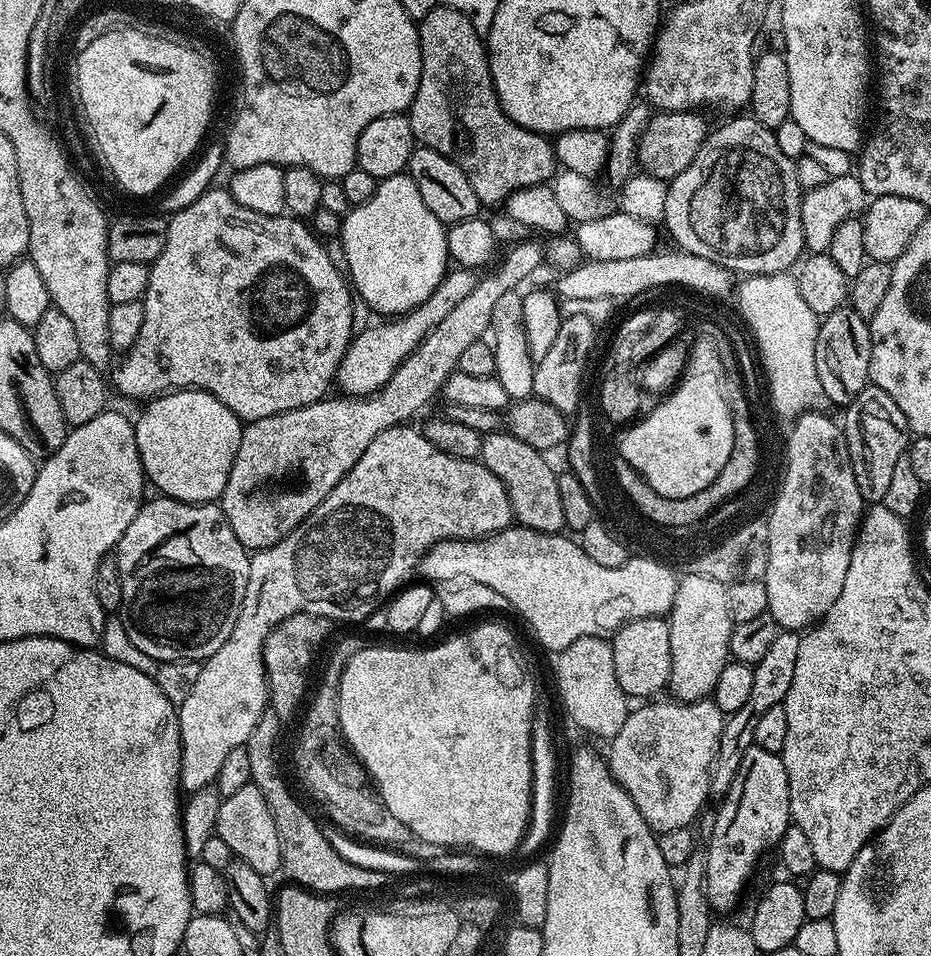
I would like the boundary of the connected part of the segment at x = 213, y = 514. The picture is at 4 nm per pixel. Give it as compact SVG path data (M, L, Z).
M156 499L160 500L141 503L139 514L126 526L126 534L122 534L114 549L122 578L122 619L126 634L130 634L130 642L138 650L150 654L157 662L203 662L230 638L230 630L238 622L250 574L250 552L238 542L219 503L183 504L181 500Z

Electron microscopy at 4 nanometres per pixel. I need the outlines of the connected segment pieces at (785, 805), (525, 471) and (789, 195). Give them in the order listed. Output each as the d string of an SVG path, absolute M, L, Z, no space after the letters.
M753 746L746 750L738 774L728 793L719 801L720 812L715 813L716 824L707 841L704 865L704 889L708 906L713 913L728 912L740 900L760 855L768 847L779 845L782 834L792 819L790 786L781 753L762 750Z
M495 430L481 439L479 459L506 485L512 514L519 527L553 534L565 531L558 476L547 466L543 451L520 441L507 430Z
M736 114L729 124L709 131L704 144L694 154L694 162L673 180L667 181L663 227L668 227L672 240L681 252L710 258L733 274L765 276L787 272L805 255L802 238L802 189L796 177L796 161L782 154L775 131L762 126L751 114Z

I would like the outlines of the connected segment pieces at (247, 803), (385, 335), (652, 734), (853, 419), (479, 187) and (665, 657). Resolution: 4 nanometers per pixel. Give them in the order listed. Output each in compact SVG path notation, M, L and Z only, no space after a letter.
M247 784L242 786L242 790L221 799L216 836L229 848L227 851L235 859L246 862L246 866L254 866L260 876L271 878L275 872L281 871L278 826L274 826L270 806L266 806L266 798L258 786Z
M453 267L438 290L434 290L434 294L412 312L380 322L384 324L376 324L365 332L357 331L342 358L340 369L336 371L335 383L338 388L340 384L339 391L346 396L368 396L386 386L386 382L390 382L390 378L396 373L397 366L423 342L426 334L434 330L434 326L438 326L438 322L442 322L442 318L446 318L446 314L450 314L450 310L454 310L454 306L458 306L458 302L463 302L470 295L470 290L474 290L479 281L477 269Z
M711 698L667 699L641 703L644 704L641 708L633 707L626 722L622 722L622 730L618 730L618 734L607 745L608 752L606 751L608 769L612 771L612 776L622 786L622 790L630 794L634 806L638 806L638 814L646 818L648 827L657 834L687 828L705 811L704 803L710 800L708 787L712 781L712 767L726 719L725 713L718 710Z
M875 386L861 390L858 398L847 405L843 412L842 427L858 490L865 502L883 502L886 490L890 487L894 466L898 463L898 458L905 456L908 451L910 429L906 414L898 410L894 398L890 398L886 390Z
M438 6L434 10L430 10L430 14L419 17L418 27L420 29L420 53L422 54L422 74L418 82L418 90L412 99L412 105L409 106L406 113L412 133L415 134L417 141L423 147L430 150L438 150L438 154L446 154L446 158L450 158L462 170L462 174L466 174L466 178L470 178L470 186L474 186L474 194L478 194L481 205L488 204L503 205L510 194L514 194L518 190L522 190L526 186L534 186L535 184L548 184L553 179L554 173L558 168L556 159L556 150L553 141L547 135L531 132L522 126L518 126L518 122L514 122L505 112L500 109L500 100L494 91L494 82L490 74L490 66L488 65L488 49L485 41L474 30L474 26L470 26L470 18L466 18L466 14L458 14L458 10Z
M647 616L646 618L638 618L634 622L629 624L623 624L620 629L611 637L610 643L614 650L614 674L618 674L618 686L622 686L622 690L626 693L629 698L636 698L636 696L644 696L640 698L652 698L657 694L655 692L665 691L668 688L668 679L672 673L672 659L670 658L670 626L668 625L667 619L663 616Z

